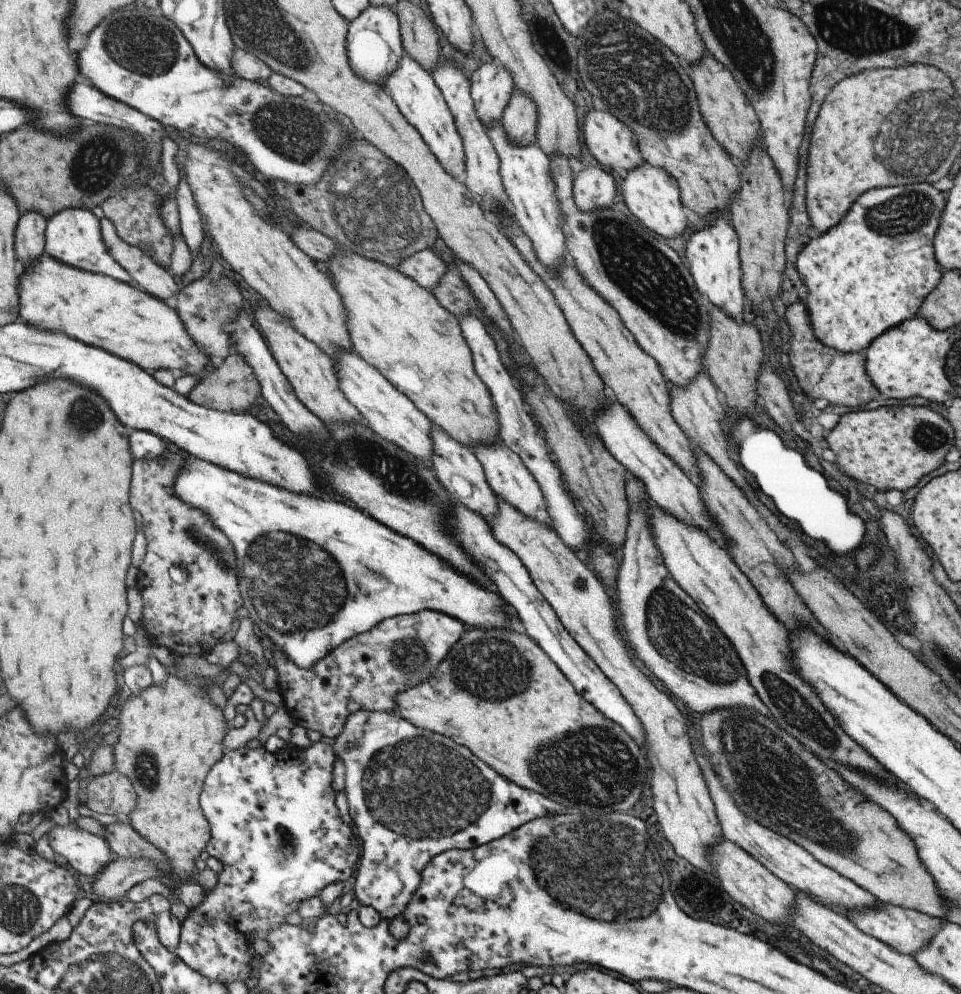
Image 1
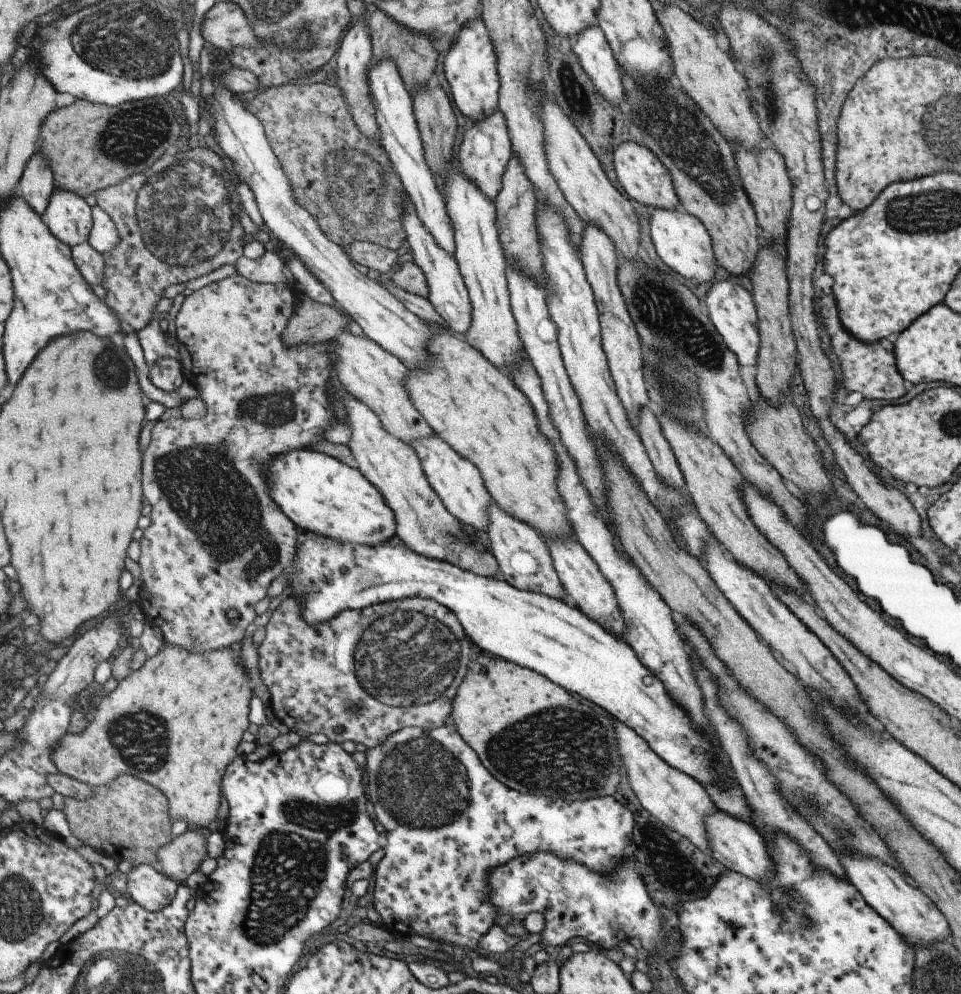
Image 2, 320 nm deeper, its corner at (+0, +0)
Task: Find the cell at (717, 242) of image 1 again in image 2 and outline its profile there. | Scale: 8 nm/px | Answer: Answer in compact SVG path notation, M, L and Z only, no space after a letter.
M731 280L712 284L705 293L706 315L709 317L714 329L721 337L723 344L730 353L734 354L739 366L753 366L758 355L759 337L757 318L755 318L754 304L751 304L750 294L741 286L733 284Z

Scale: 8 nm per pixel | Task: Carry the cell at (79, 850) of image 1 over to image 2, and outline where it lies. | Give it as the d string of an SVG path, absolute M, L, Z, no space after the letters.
M147 863L132 868L127 877L127 892L132 900L150 911L159 912L176 897L179 882L161 872L161 868Z

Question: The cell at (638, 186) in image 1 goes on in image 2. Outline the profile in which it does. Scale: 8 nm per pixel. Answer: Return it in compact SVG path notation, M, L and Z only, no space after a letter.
M681 208L665 210L654 209L650 214L650 239L659 263L671 268L673 272L693 280L693 282L711 282L715 274L716 260L712 244L705 227L694 216L688 215Z

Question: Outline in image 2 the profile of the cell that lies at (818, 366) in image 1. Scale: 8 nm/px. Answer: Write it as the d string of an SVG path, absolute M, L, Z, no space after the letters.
M832 294L823 295L819 302L820 314L823 317L823 325L827 330L827 334L831 340L831 346L839 360L842 372L841 386L848 391L857 390L861 392L863 398L869 400L877 398L879 400L893 400L894 402L903 396L908 386L904 378L896 369L894 359L894 344L891 338L877 339L874 343L864 343L853 338L842 327L839 320L836 302Z

